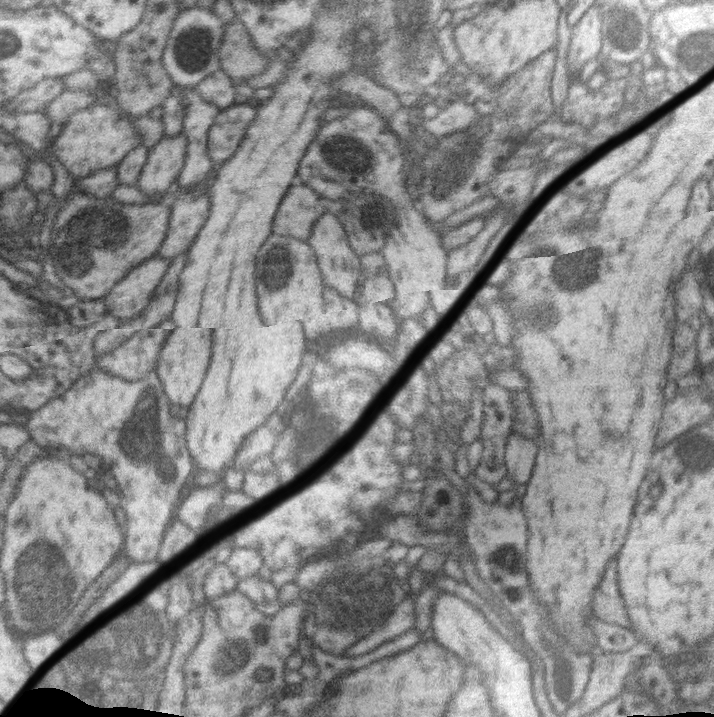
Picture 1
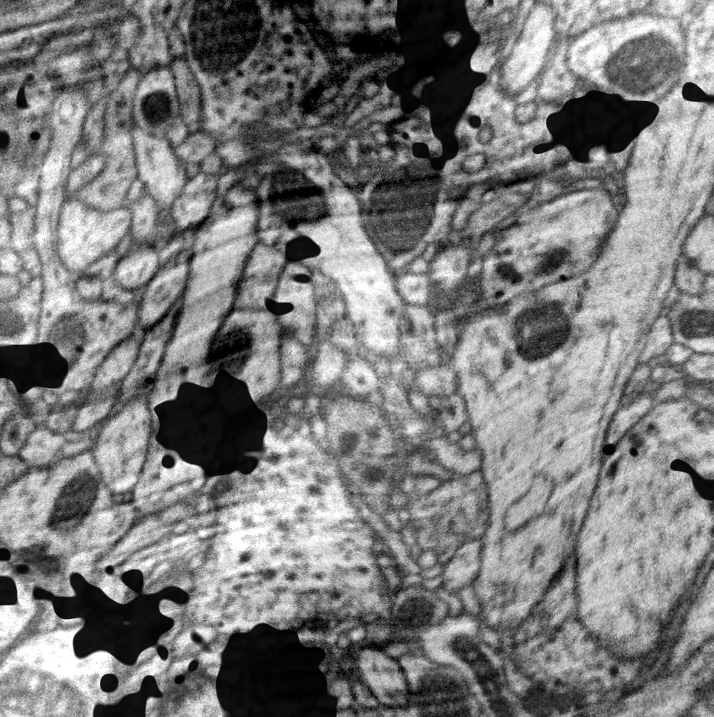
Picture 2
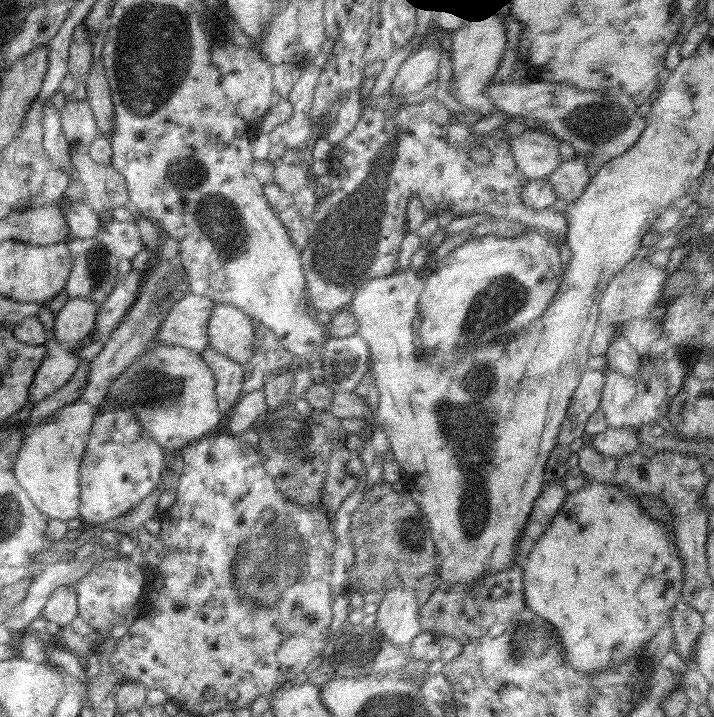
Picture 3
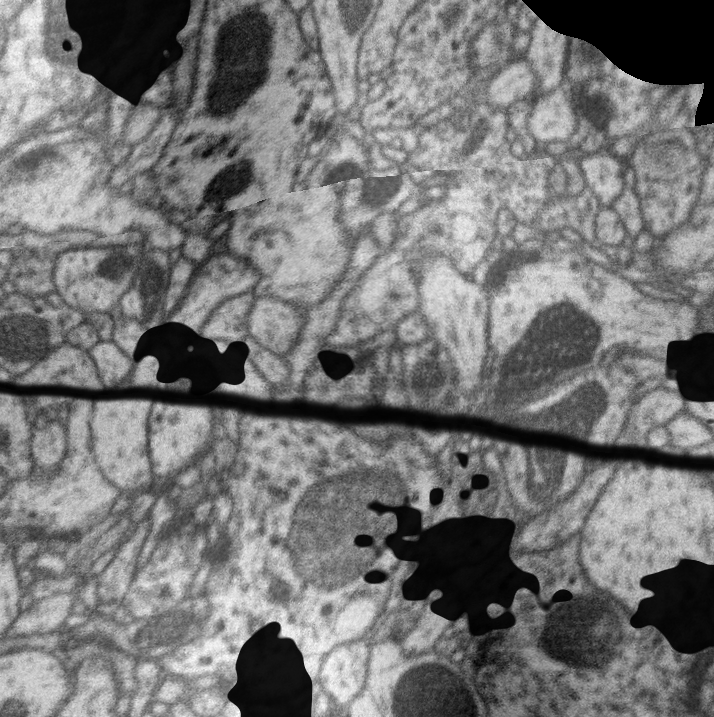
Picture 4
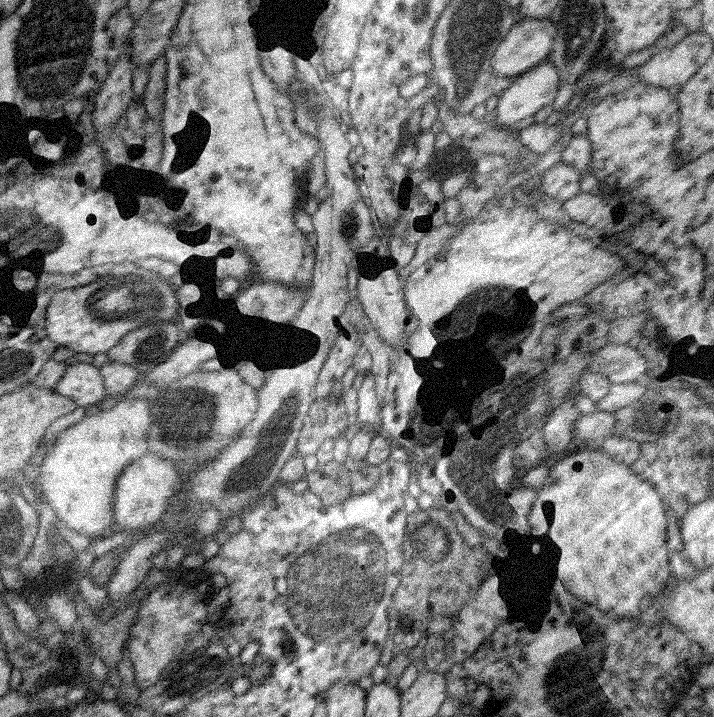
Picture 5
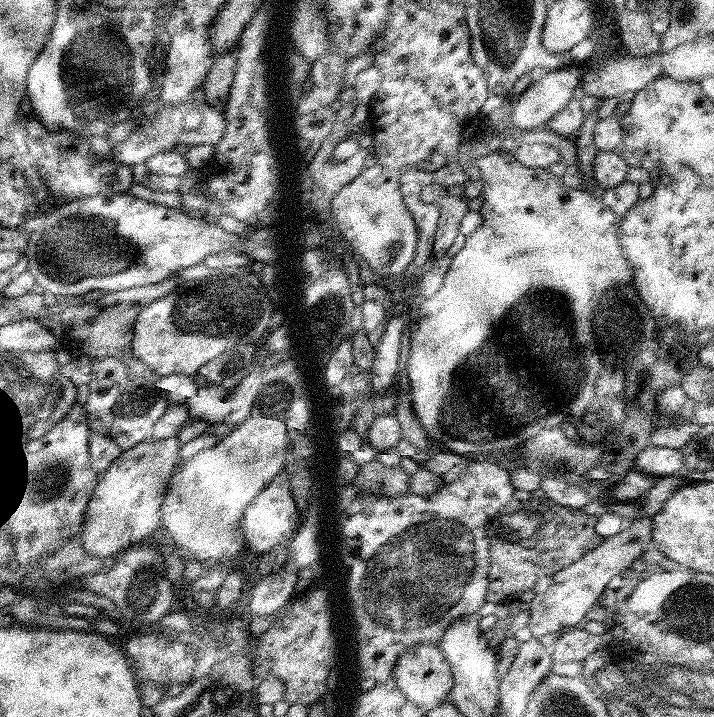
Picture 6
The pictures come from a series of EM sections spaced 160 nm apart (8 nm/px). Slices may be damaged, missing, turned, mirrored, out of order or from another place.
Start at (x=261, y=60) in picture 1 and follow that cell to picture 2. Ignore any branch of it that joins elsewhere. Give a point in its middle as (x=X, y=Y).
(x=190, y=95)

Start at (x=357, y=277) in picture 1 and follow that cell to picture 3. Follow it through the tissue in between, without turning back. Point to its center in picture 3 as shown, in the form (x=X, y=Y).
(x=230, y=331)

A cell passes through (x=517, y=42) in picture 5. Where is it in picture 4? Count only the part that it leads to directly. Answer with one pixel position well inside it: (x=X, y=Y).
(x=517, y=81)

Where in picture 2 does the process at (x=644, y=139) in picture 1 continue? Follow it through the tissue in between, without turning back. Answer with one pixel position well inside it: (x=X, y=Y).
(x=558, y=242)

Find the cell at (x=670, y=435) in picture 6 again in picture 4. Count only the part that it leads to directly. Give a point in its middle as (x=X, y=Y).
(x=686, y=432)

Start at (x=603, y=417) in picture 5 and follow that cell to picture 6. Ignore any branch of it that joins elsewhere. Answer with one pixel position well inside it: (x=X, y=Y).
(x=656, y=460)

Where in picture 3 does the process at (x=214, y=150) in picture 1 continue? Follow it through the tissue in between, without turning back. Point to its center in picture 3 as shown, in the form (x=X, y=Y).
(x=123, y=240)

